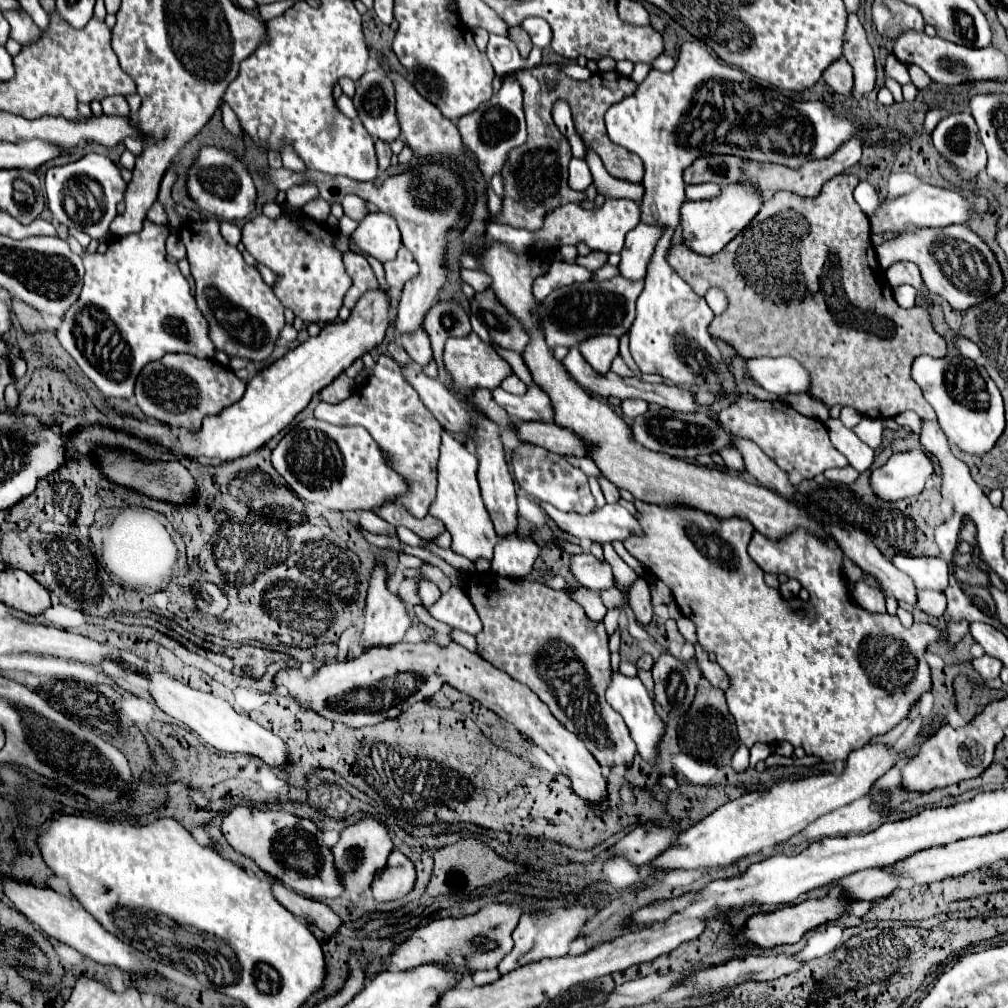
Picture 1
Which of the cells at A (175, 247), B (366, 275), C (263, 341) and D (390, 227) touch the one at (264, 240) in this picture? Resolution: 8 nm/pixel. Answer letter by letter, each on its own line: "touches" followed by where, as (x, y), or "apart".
A: apart
B: touches (349, 276)
C: touches (278, 297)
D: touches (334, 246)

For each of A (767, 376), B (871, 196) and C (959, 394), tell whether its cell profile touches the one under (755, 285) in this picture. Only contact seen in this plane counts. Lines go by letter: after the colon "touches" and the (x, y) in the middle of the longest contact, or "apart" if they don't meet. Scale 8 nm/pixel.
A: touches (787, 356)
B: touches (857, 202)
C: touches (919, 384)

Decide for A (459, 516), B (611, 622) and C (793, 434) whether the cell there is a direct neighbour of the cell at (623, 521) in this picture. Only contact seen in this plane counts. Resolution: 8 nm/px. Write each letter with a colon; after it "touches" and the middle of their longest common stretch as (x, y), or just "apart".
A: apart
B: apart
C: apart

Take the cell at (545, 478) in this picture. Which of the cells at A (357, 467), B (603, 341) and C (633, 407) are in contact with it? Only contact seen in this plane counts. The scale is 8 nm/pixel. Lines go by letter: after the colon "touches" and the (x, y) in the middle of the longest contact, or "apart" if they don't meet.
A: apart
B: apart
C: apart

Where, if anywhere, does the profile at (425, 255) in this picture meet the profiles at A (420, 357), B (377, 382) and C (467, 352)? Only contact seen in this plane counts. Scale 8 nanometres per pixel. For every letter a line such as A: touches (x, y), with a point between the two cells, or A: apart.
A: touches (410, 333)
B: apart
C: apart

